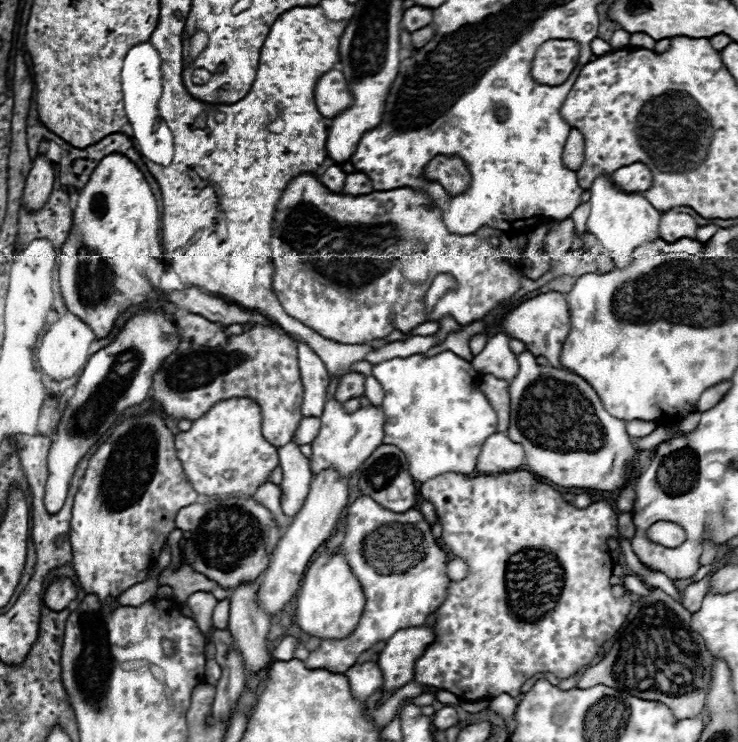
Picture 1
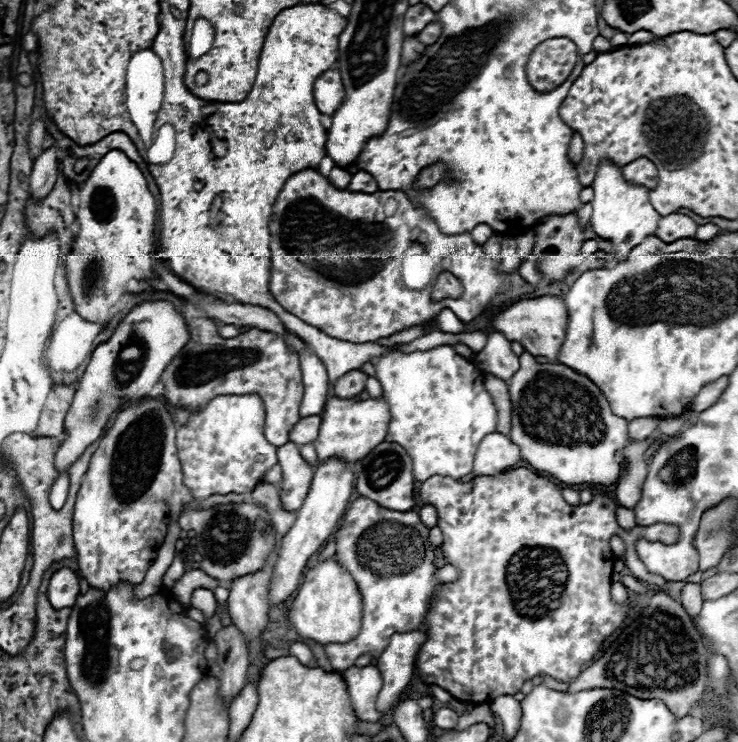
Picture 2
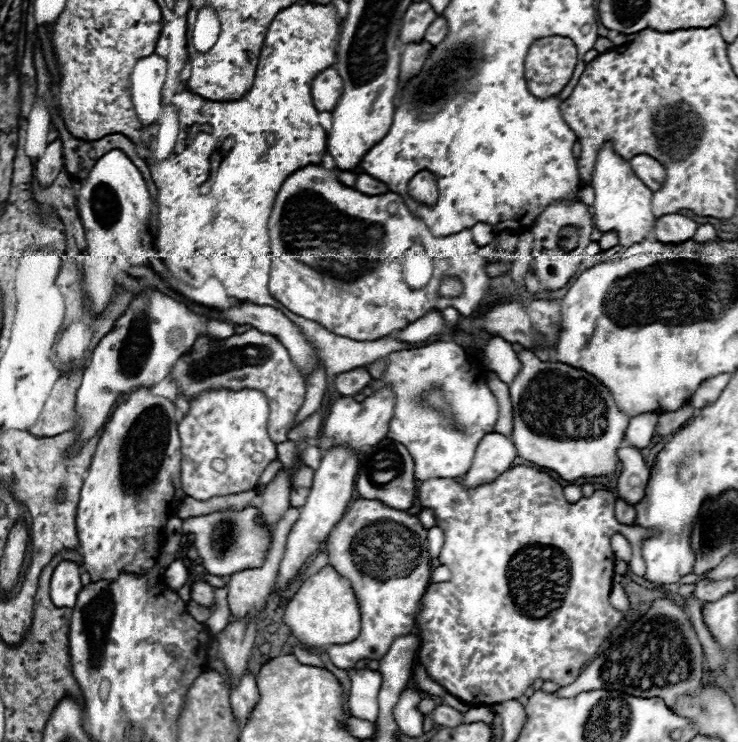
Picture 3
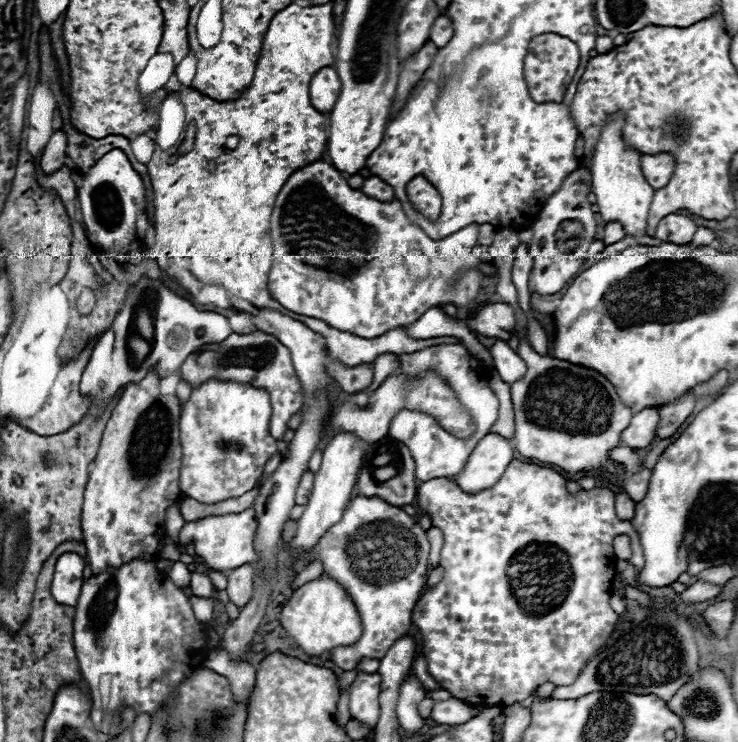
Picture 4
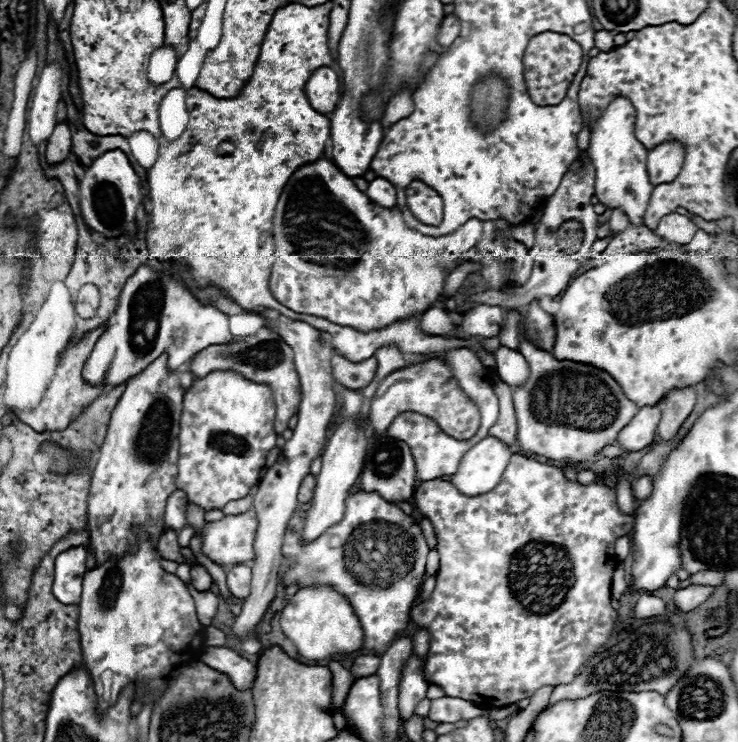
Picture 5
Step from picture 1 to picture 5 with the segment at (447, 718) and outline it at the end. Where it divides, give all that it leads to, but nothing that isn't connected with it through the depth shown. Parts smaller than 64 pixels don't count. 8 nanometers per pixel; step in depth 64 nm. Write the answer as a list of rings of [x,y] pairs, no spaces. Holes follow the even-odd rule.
[[[436,698],[430,700],[430,712],[428,718],[442,724],[442,722],[458,722],[458,720],[472,720],[476,716],[482,716],[482,708],[478,708],[476,704],[462,700],[462,698]]]

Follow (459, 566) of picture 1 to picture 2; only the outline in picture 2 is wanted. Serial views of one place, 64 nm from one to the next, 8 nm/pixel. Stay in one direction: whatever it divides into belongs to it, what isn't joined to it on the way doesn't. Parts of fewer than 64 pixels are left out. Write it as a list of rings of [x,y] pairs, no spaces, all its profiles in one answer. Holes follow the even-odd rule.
[[[444,564],[444,566],[436,572],[436,578],[438,578],[440,582],[454,582],[454,580],[458,578],[458,570],[456,570],[454,566],[450,566],[450,564]]]

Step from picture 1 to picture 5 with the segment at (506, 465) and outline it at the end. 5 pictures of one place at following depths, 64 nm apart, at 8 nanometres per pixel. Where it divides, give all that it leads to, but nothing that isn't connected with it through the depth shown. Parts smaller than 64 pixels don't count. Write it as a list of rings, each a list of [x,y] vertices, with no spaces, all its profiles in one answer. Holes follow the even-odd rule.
[[[486,436],[462,456],[458,470],[450,476],[450,482],[464,496],[490,492],[500,482],[510,454],[512,452],[506,444],[494,436]]]

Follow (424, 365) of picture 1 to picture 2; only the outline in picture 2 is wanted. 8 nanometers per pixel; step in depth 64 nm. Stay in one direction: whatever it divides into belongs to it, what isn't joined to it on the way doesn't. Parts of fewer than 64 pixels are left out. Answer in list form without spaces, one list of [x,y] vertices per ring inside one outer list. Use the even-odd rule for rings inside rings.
[[[444,344],[428,352],[388,352],[376,362],[376,378],[384,388],[392,414],[386,440],[400,444],[412,456],[416,480],[424,482],[430,476],[462,478],[470,474],[476,446],[486,434],[496,432],[498,420],[494,400],[484,388],[484,372]]]

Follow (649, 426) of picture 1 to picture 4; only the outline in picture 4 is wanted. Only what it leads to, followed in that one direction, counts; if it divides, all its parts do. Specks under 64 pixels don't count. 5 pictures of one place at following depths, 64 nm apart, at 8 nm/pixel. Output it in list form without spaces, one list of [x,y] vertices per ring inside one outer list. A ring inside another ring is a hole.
[[[644,408],[638,414],[632,416],[630,426],[620,434],[620,444],[638,450],[638,448],[646,448],[654,436],[656,436],[656,426],[660,422],[660,414],[658,408]]]

